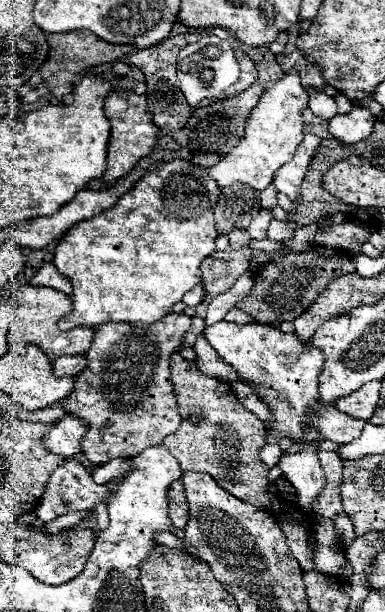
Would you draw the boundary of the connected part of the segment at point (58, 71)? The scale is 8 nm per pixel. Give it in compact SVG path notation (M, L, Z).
M88 30L68 32L68 34L48 34L48 46L50 46L50 52L48 52L48 58L44 60L44 64L40 66L40 74L42 74L44 84L50 88L50 92L58 100L72 92L76 76L86 72L86 68L94 68L94 66L100 66L106 62L116 62L132 52L132 48L108 44Z

